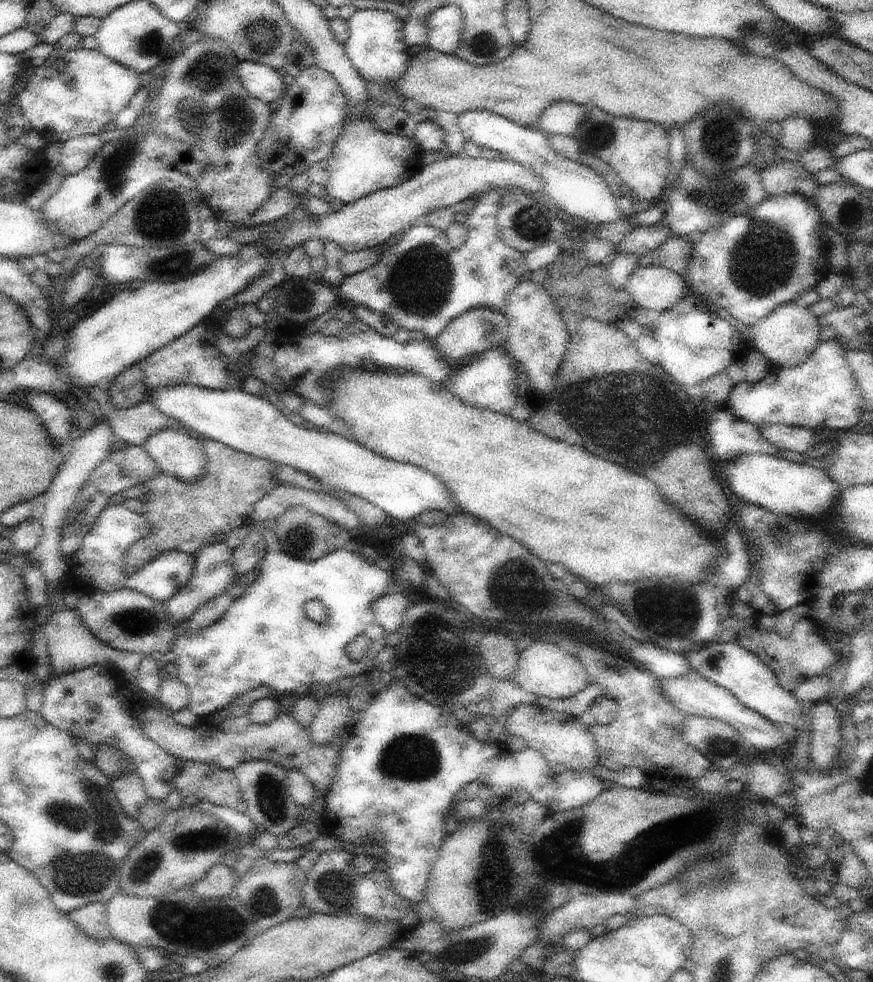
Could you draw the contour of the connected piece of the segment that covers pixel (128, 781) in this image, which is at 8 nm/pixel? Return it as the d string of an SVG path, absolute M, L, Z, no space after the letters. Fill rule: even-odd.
M137 772L120 774L118 778L111 780L111 786L124 812L126 812L132 820L138 820L140 810L142 810L144 804L150 800L150 796L146 794L146 788L144 788L140 775Z

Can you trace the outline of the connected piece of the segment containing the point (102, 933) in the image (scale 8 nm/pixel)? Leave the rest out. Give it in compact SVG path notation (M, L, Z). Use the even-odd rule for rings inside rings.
M108 900L90 902L78 910L68 912L67 915L80 930L84 930L86 936L94 940L106 940L112 938L106 908L108 908Z

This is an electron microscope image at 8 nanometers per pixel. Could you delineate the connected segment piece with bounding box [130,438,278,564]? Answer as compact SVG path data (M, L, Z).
M200 438L199 441L208 456L202 480L188 484L162 473L144 482L148 497L144 500L143 515L151 524L151 532L130 547L130 554L134 554L140 564L156 560L166 550L178 549L195 555L212 542L226 541L234 528L247 523L254 506L278 484L274 461L236 450L214 439Z

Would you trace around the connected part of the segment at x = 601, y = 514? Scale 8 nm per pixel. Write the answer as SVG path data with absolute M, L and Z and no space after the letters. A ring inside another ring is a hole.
M360 366L360 368L340 368L332 374L332 386L330 392L326 392L326 400L324 400L324 408L330 414L336 416L346 423L347 427L354 433L356 442L364 445L366 448L385 456L386 458L410 463L428 472L432 472L438 480L444 482L444 486L450 490L452 496L456 496L456 504L464 513L471 514L476 518L482 519L484 522L497 528L501 533L508 534L516 540L520 540L520 544L524 544L534 556L537 556L542 562L560 562L574 574L578 574L580 579L592 585L604 588L608 582L618 580L618 582L634 582L634 580L654 580L660 582L662 578L674 578L680 584L702 584L706 582L710 570L714 568L714 560L718 556L726 557L728 551L722 540L714 540L710 538L696 522L692 522L688 516L684 516L684 512L672 504L668 504L664 500L664 496L658 492L656 484L652 480L646 480L644 476L638 476L636 472L602 460L590 452L586 452L582 446L570 445L564 441L554 440L552 437L546 436L544 433L532 430L528 423L520 424L514 418L506 416L506 412L498 414L494 410L486 410L486 408L478 408L472 404L464 404L460 398L456 398L450 390L446 390L438 381L434 382L431 378L422 376L418 373L405 372L404 374L393 373L393 369L377 368L370 366Z

